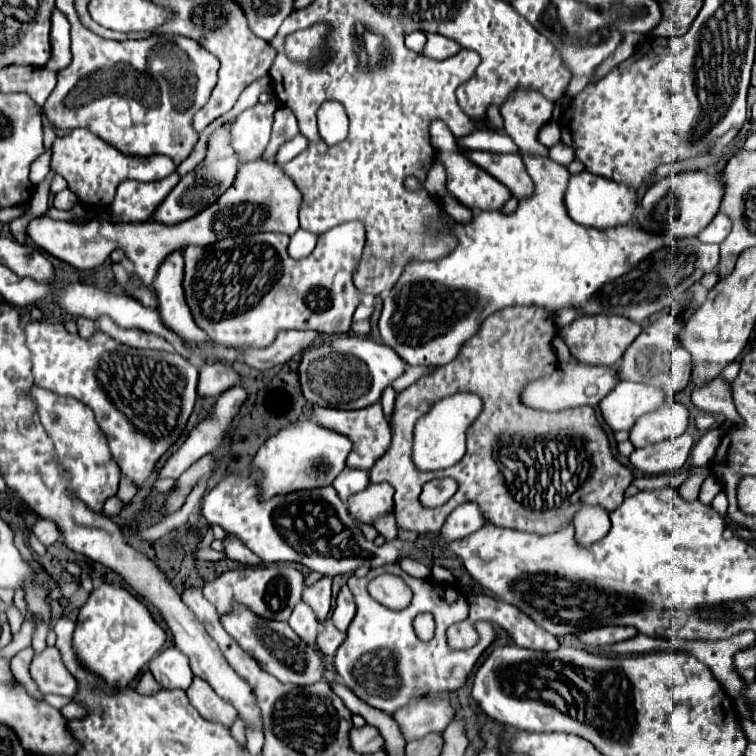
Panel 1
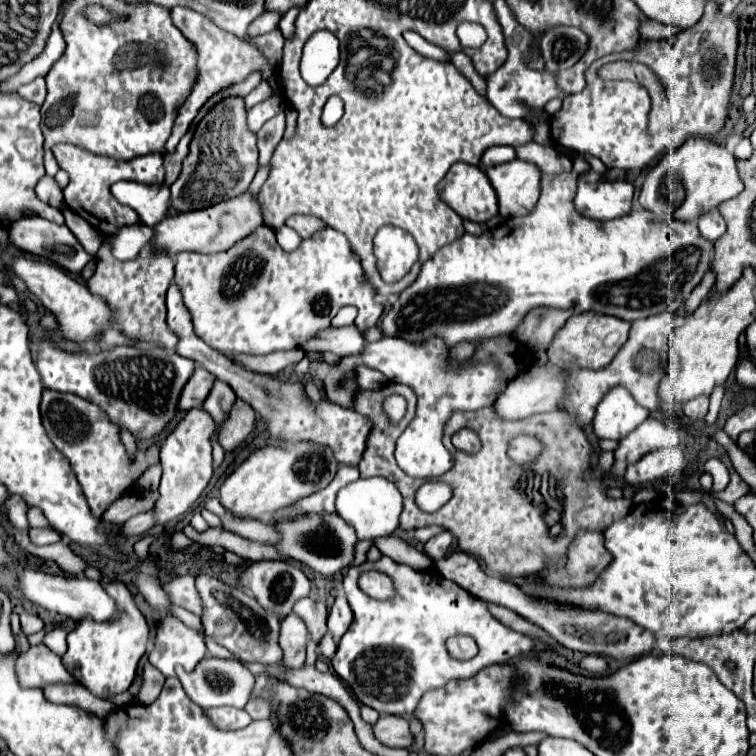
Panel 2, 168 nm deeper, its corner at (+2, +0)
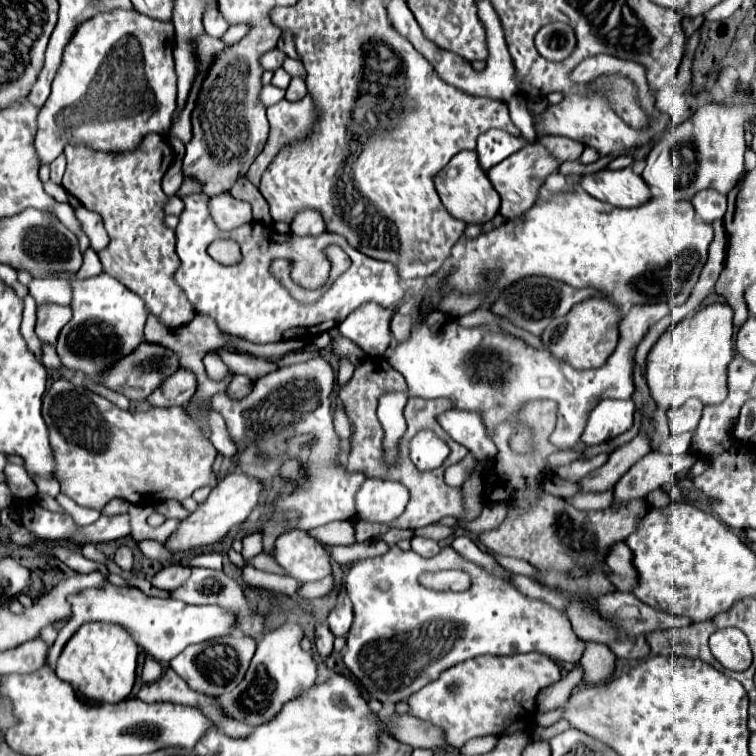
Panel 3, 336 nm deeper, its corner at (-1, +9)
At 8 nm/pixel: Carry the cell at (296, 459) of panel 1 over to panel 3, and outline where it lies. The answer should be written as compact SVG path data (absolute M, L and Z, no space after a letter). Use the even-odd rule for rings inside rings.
M243 472L227 474L215 486L215 490L211 490L211 494L209 494L205 504L199 504L197 512L193 512L189 518L181 520L177 532L167 540L165 546L171 552L177 552L177 550L191 550L191 548L199 548L199 546L209 546L209 544L221 540L231 528L239 526L249 516L249 512L253 512L253 508L261 500L263 492L265 492L265 486L263 486L261 480L249 478Z

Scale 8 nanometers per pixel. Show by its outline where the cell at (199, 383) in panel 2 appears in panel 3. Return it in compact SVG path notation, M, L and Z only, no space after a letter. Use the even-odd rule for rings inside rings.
M181 368L175 372L175 376L169 376L163 386L159 386L147 402L153 406L183 406L191 400L191 396L197 390L197 378L191 370Z

